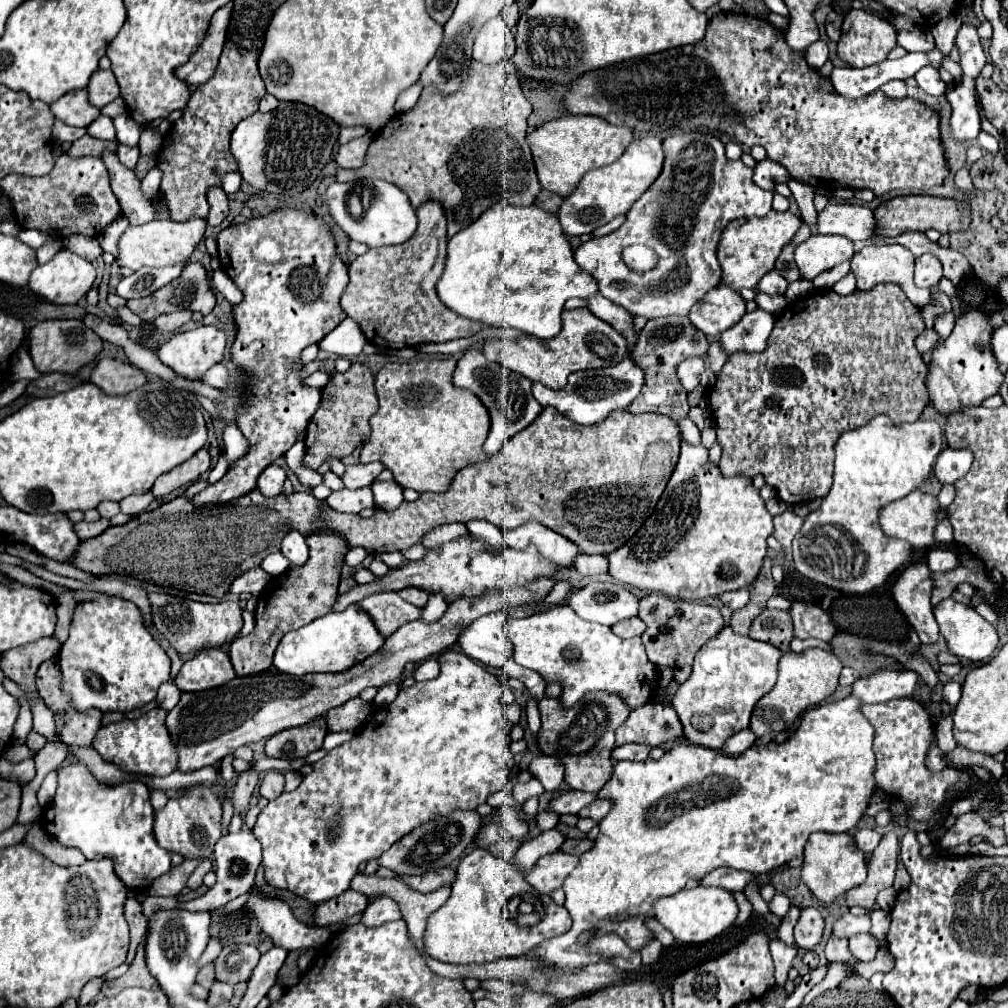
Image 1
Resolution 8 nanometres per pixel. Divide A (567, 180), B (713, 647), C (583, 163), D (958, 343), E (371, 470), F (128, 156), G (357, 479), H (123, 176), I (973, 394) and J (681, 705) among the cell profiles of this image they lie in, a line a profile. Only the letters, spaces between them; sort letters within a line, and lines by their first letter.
A C
B J
D I
E G
F
H

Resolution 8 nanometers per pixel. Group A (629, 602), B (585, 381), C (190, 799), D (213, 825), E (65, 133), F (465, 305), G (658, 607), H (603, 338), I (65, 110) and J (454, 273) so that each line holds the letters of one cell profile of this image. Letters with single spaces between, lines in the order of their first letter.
A
B
C D
E
F J
G
H
I

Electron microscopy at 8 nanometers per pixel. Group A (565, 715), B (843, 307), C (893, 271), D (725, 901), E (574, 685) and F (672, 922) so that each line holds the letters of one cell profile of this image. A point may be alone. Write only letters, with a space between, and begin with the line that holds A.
A
B
C
D F
E

